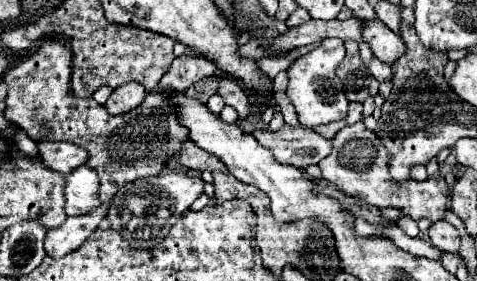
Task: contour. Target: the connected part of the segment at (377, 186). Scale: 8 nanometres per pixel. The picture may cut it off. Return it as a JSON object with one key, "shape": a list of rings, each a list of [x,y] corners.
{"shape":[[[357,122],[353,126],[345,126],[343,130],[337,132],[333,138],[333,150],[331,154],[319,164],[323,178],[337,186],[341,192],[355,196],[367,204],[373,204],[377,208],[397,208],[401,210],[401,216],[409,216],[413,220],[429,218],[431,222],[437,222],[445,216],[449,204],[449,186],[445,182],[445,176],[441,172],[435,172],[423,182],[415,182],[407,178],[403,184],[393,184],[391,174],[389,174],[389,152],[385,150],[383,142],[377,138],[375,132],[367,130],[363,122]]]}

